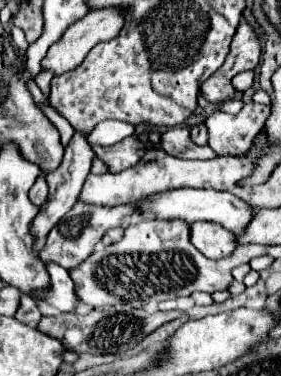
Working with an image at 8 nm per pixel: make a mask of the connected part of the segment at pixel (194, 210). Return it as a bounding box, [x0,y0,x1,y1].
[137,188,255,236]

